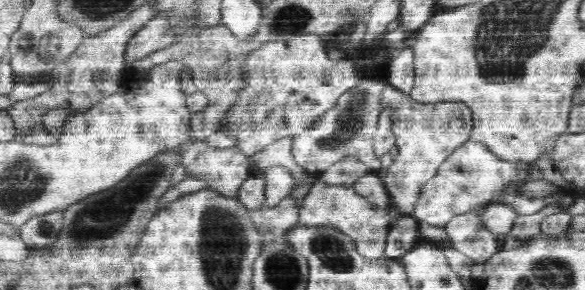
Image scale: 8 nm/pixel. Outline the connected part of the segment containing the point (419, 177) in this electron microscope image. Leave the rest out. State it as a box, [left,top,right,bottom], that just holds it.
[380,83,473,216]

